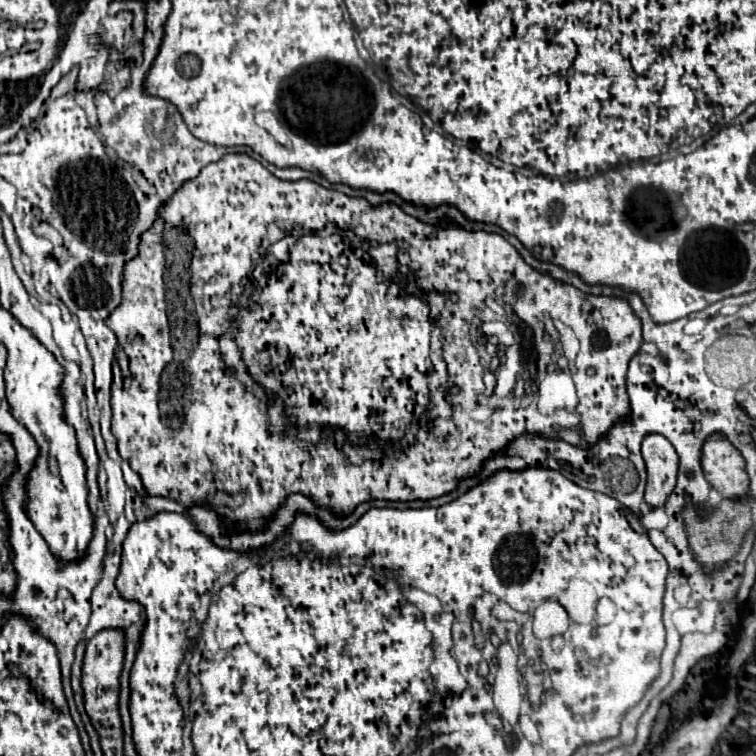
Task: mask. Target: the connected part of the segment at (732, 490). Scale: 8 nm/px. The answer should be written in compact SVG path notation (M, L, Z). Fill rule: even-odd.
M714 432L702 446L702 472L710 486L718 490L722 498L742 500L748 496L750 478L746 472L744 456L732 446L732 442Z

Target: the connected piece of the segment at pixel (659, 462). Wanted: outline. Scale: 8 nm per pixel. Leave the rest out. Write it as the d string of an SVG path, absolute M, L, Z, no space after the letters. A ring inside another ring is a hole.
M650 434L642 442L642 456L648 468L644 502L652 508L660 508L676 486L678 454L664 436Z

